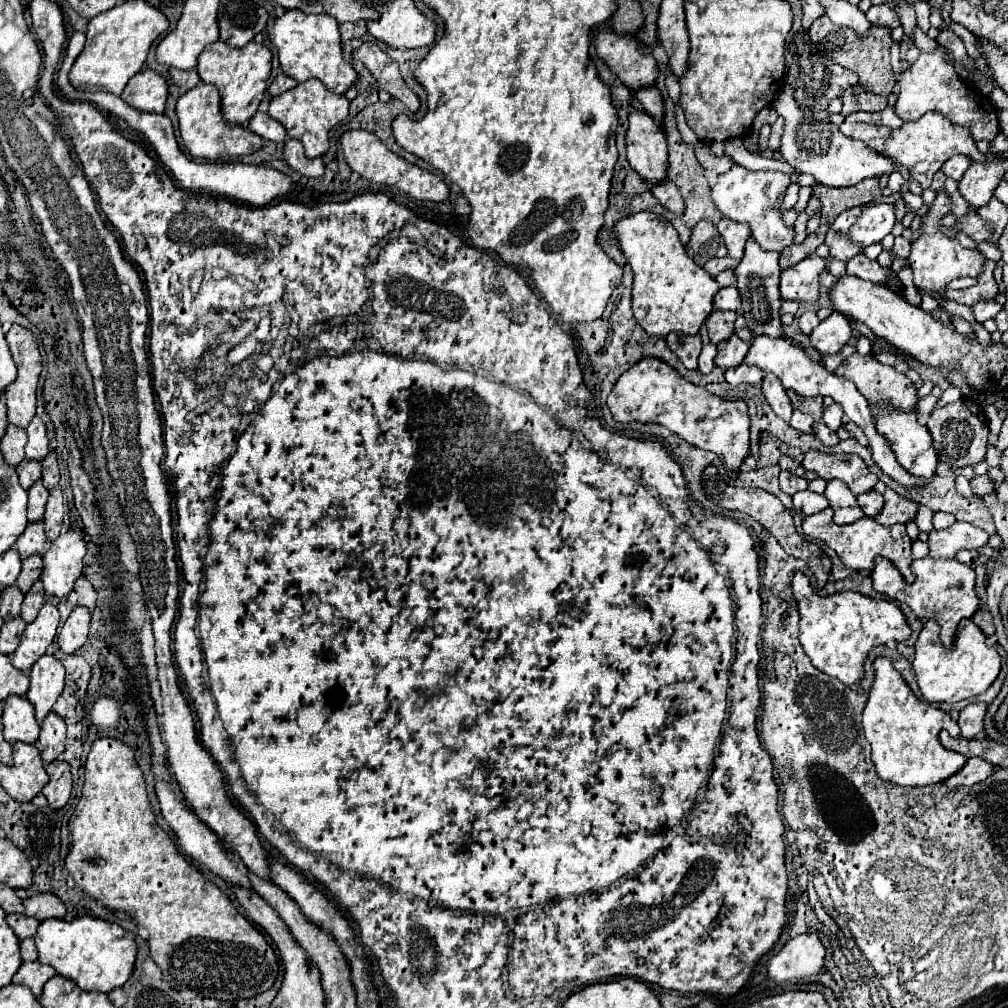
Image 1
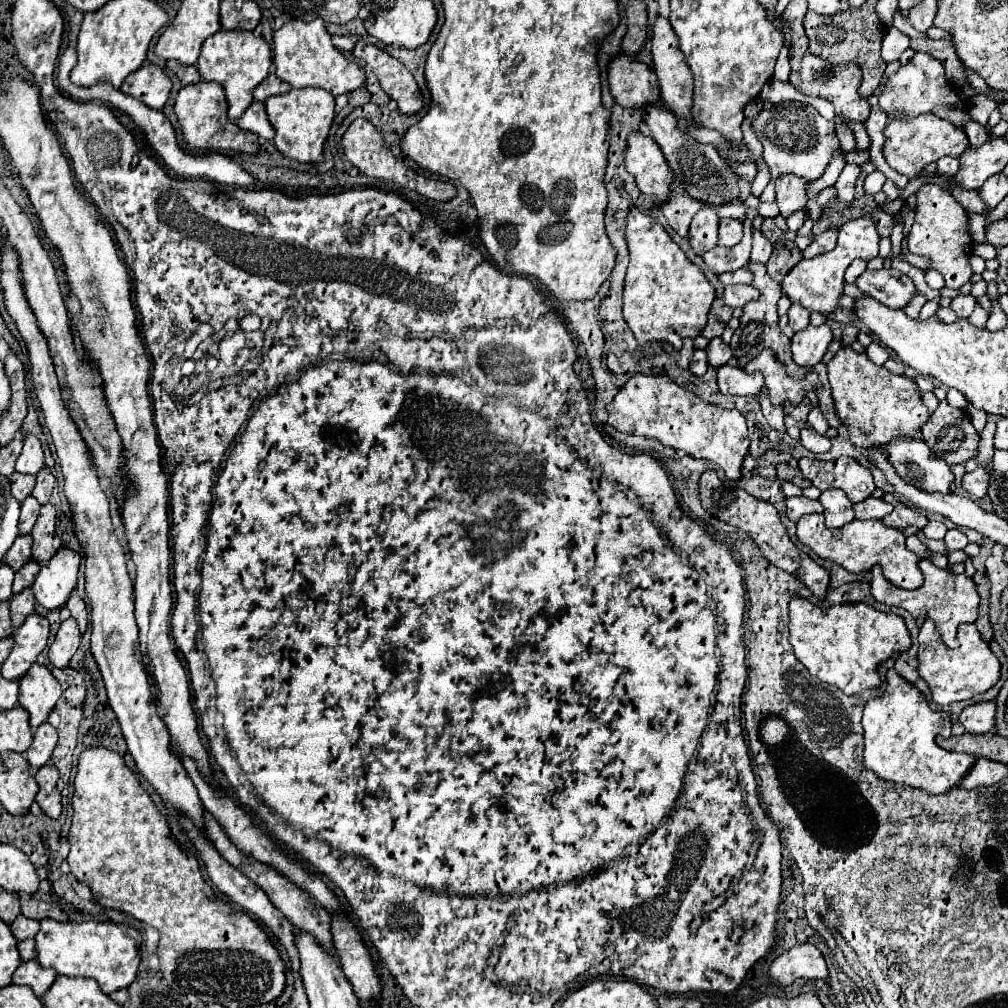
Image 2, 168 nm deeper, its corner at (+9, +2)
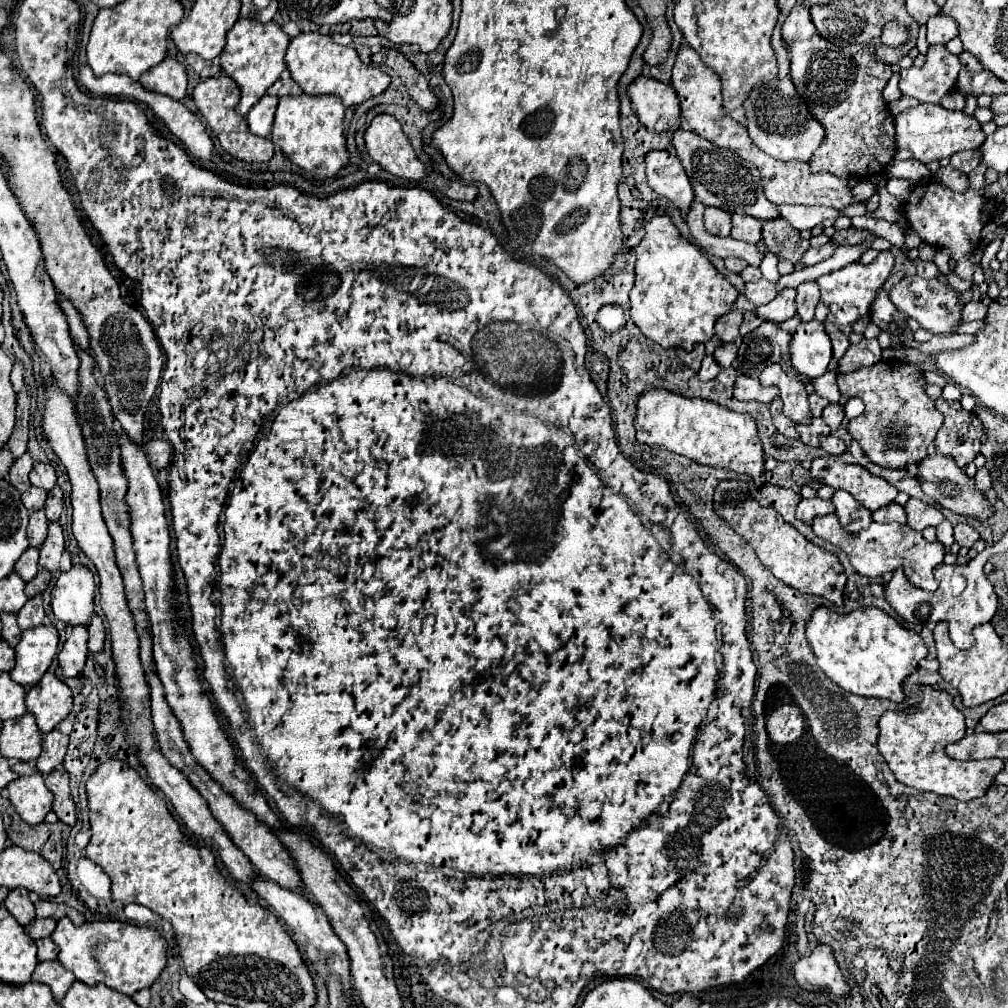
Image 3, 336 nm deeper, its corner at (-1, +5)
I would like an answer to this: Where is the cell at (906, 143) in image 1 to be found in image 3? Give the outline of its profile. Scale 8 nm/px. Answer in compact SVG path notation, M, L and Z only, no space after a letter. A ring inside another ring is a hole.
M920 103L918 107L906 109L894 119L894 125L896 125L898 149L912 151L914 159L922 163L952 157L956 151L962 149L978 149L986 139L980 123L972 115L966 115L964 111L948 111L940 105Z

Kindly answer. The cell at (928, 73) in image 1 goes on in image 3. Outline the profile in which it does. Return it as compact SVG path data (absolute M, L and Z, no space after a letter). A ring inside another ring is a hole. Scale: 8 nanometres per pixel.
M932 45L926 53L924 67L900 71L900 91L902 95L914 97L920 103L940 103L940 99L954 89L958 71L958 57L942 45Z

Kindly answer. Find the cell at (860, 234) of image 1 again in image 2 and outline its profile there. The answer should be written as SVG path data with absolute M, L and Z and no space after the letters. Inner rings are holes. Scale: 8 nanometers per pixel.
M860 216L860 218L852 218L852 220L844 222L838 228L836 248L828 254L820 254L820 256L814 256L808 260L802 258L800 264L796 264L796 268L792 268L792 272L788 272L788 276L784 276L784 280L780 282L782 294L788 296L792 302L802 304L810 312L830 314L832 310L838 308L838 298L840 298L842 286L844 286L844 270L856 258L864 258L864 260L874 258L878 254L878 242L880 242L880 234L870 216Z

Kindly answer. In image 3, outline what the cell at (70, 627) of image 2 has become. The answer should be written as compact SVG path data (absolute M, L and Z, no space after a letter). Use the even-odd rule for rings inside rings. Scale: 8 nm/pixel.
M78 625L78 627L70 629L70 635L58 655L58 665L60 665L64 677L78 677L82 673L86 655L88 655L86 639L88 639L86 627Z

